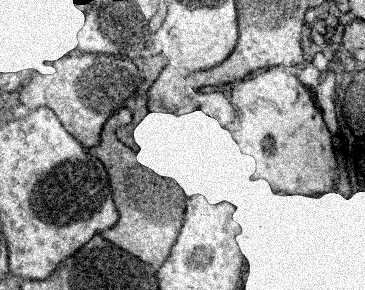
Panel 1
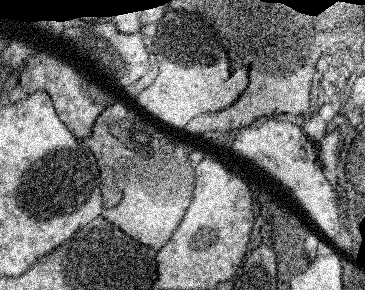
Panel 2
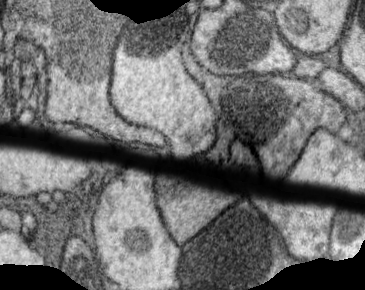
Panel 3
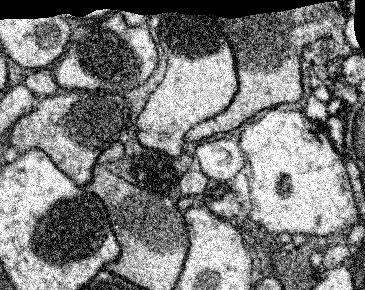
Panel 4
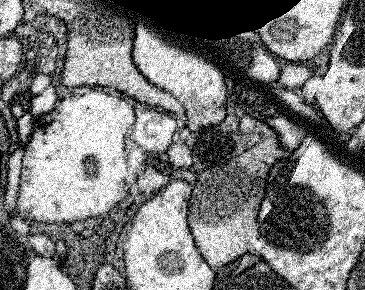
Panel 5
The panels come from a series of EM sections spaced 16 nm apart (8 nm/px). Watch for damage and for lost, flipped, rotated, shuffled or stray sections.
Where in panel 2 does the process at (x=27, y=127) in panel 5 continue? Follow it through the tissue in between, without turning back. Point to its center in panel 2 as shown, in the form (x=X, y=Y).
(x=328, y=149)

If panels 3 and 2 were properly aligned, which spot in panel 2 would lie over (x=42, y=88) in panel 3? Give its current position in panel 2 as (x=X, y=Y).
(x=314, y=85)

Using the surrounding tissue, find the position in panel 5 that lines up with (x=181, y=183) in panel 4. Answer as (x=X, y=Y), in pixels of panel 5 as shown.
(x=190, y=156)

